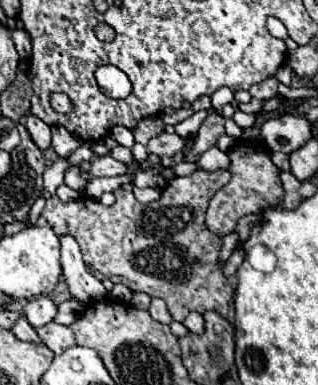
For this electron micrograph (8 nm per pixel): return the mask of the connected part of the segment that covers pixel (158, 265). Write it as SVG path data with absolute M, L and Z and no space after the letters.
M192 172L186 178L172 178L162 200L152 204L140 204L132 192L116 190L116 202L104 206L98 200L78 198L70 204L62 204L58 196L50 196L42 218L52 226L56 236L74 236L78 242L86 270L98 280L112 280L126 284L132 292L146 292L162 298L174 320L182 322L188 312L216 310L228 314L228 304L234 296L234 288L224 278L218 264L218 252L222 238L212 234L204 226L204 212L208 200L230 180L230 172Z

